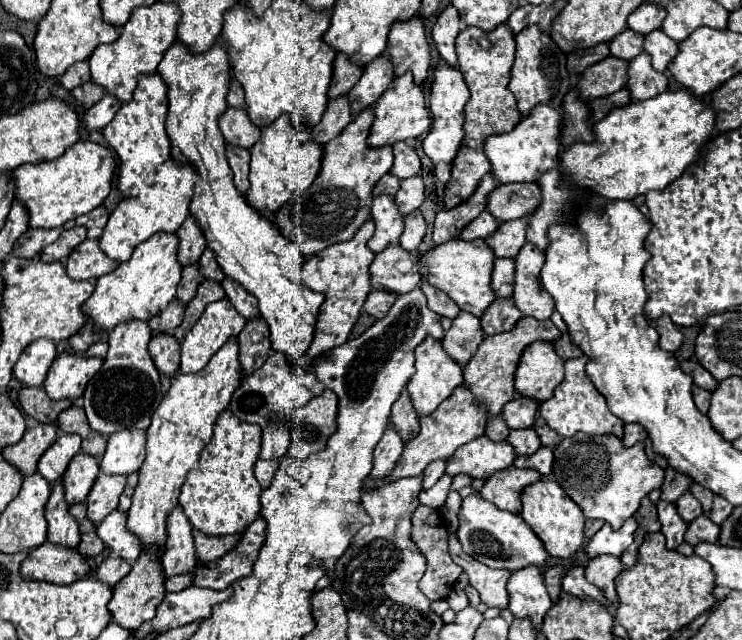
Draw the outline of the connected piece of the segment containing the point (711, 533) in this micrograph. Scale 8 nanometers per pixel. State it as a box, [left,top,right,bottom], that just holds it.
[684,515,720,547]

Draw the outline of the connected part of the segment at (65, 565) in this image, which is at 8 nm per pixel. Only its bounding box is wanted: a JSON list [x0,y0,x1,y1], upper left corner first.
[20,543,90,585]

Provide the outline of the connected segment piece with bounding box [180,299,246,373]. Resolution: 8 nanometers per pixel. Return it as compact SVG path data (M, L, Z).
M220 299L220 301L210 303L206 307L206 311L202 313L202 317L198 319L198 323L186 333L186 337L182 341L182 365L180 365L180 371L182 373L198 373L200 369L204 369L206 363L210 361L210 357L230 337L238 337L238 333L242 331L244 325L246 325L246 319L234 309L234 305L228 299Z

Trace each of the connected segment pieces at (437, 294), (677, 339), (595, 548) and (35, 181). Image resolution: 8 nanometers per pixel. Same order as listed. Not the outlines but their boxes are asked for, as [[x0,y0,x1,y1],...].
[[422,277,460,319],[650,313,682,351],[584,517,636,559],[10,141,116,229]]

